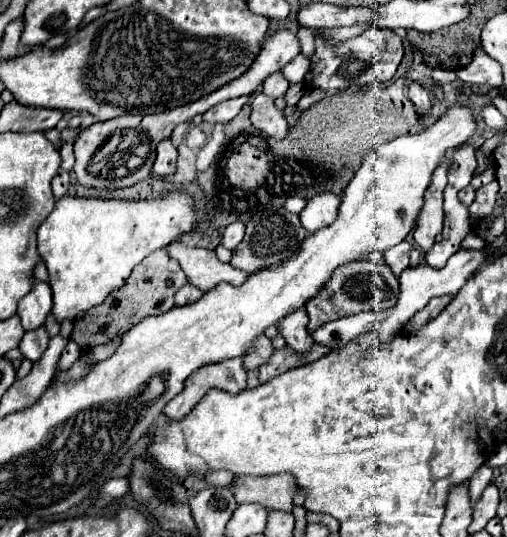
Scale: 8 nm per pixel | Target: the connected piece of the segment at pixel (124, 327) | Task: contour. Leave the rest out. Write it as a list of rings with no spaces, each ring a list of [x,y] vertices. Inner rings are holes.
[[[164,250],[152,252],[132,270],[128,282],[122,288],[112,292],[112,298],[108,298],[100,306],[94,306],[94,308],[82,312],[74,320],[72,340],[80,348],[94,348],[98,344],[106,344],[112,336],[128,332],[132,326],[140,324],[144,318],[160,316],[160,314],[168,312],[170,308],[174,308],[174,294],[186,282],[188,282],[188,278],[176,260],[166,256]]]

